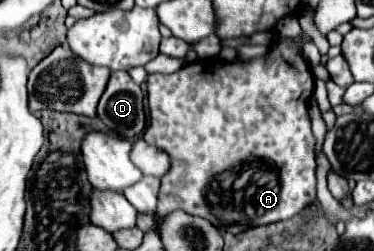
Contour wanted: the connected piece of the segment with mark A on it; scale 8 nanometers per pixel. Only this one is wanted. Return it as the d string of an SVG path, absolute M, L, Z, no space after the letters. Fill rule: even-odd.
M301 30L293 40L277 40L269 52L245 62L209 58L185 64L173 74L149 74L151 124L143 138L171 156L171 172L159 190L159 218L175 210L209 220L221 232L243 232L253 226L289 220L315 202L315 136L311 132L309 102L315 78L305 60L303 46L311 38Z

